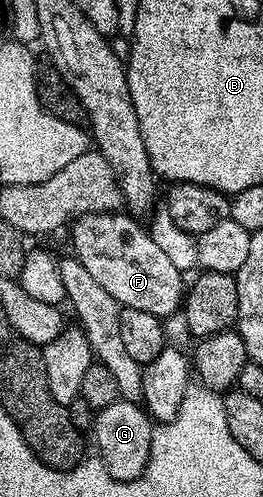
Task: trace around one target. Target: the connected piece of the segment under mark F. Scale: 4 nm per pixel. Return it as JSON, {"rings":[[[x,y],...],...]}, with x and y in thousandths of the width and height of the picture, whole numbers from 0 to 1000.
{"rings":[[[468,425],[327,429],[285,439],[266,455],[278,515],[464,620],[567,626],[567,634],[631,642],[684,628],[703,596],[700,555],[658,537],[643,513],[582,489],[570,467],[513,445],[510,435]]]}

